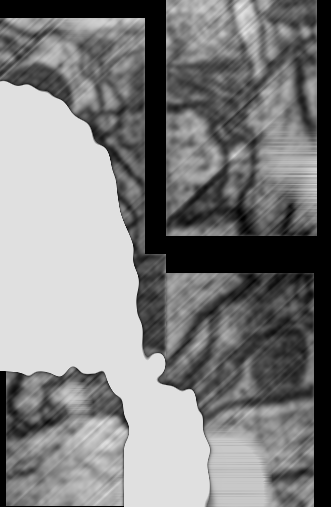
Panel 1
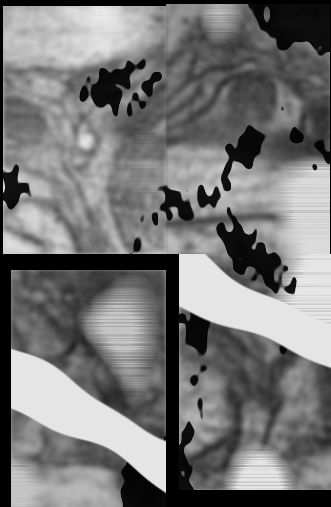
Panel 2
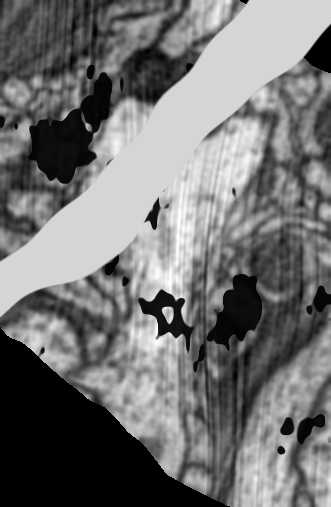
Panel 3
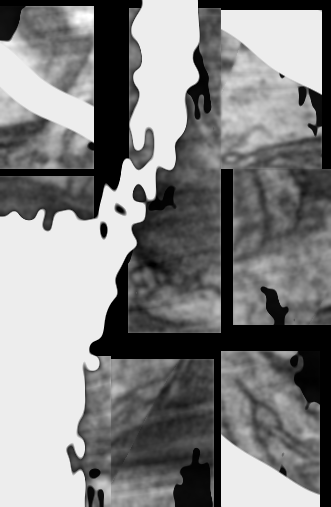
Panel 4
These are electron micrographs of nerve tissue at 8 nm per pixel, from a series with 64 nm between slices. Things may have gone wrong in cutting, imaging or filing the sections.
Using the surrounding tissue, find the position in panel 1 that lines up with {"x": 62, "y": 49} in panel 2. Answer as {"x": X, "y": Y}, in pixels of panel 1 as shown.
{"x": 98, "y": 499}

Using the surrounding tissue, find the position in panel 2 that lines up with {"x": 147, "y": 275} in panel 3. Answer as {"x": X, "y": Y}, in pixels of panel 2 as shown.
{"x": 296, "y": 478}

